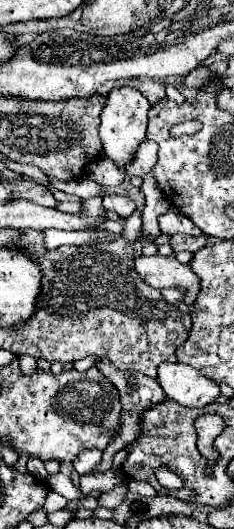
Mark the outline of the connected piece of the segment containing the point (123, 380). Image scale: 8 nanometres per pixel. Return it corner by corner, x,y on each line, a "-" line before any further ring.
100,358
100,360
96,360
96,366
98,366
98,370
118,388
118,392
120,392
120,402
122,402
120,428
118,428
116,434
112,436
112,442
106,446
104,456
102,456
102,462
98,464
98,468
94,468
94,472
106,472
106,470
112,468
112,456
114,456
118,450
122,450
124,446
128,446
128,444
136,438
140,412
144,412
144,408
148,408
148,406
152,406
152,404
164,400
164,392
162,392
162,386
158,384
158,380
154,380
154,378
150,380
150,378
146,378
146,376
140,376
140,372
124,372
124,370
118,370
116,366
112,366
110,360

